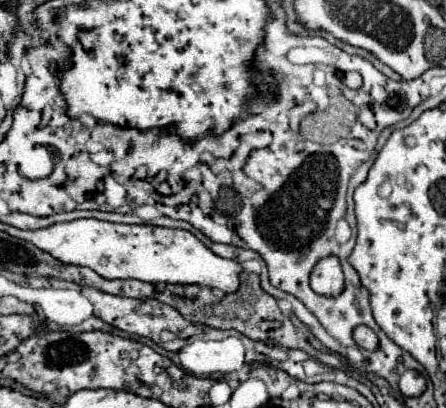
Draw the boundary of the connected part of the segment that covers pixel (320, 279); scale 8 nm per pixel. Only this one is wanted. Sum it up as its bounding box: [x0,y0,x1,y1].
[311,255,343,297]

